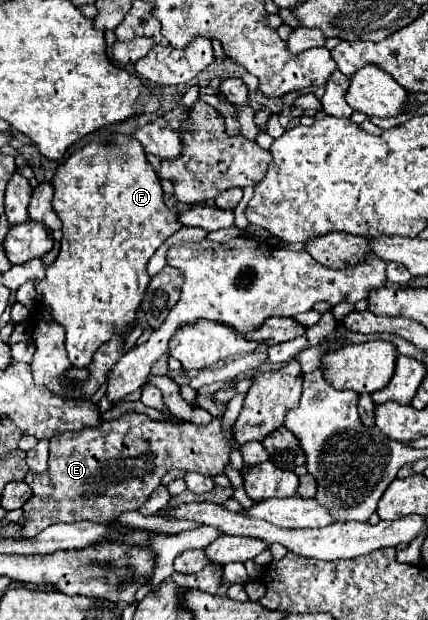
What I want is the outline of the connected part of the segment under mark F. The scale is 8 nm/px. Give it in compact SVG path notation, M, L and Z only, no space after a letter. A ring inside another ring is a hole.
M110 133L106 137L102 137L100 141L92 141L80 149L76 149L54 173L54 179L52 179L52 187L54 187L54 199L52 199L52 207L54 211L58 213L60 221L62 221L62 247L60 247L60 253L58 257L54 259L52 265L46 267L46 277L36 285L36 293L38 293L38 301L42 305L48 305L52 309L52 317L54 321L58 321L64 329L66 329L66 351L70 355L70 361L74 367L86 367L90 361L92 361L92 355L94 351L112 337L114 331L122 331L122 329L128 329L130 325L134 325L134 319L136 319L136 309L140 307L140 301L142 301L142 295L150 283L150 277L146 273L146 265L150 261L150 257L154 255L154 251L164 243L166 237L174 235L176 231L182 229L178 217L164 205L164 191L162 191L162 185L160 185L160 179L156 175L156 171L152 169L152 165L146 161L146 153L142 149L142 145L132 137L132 135L122 135L122 133Z

